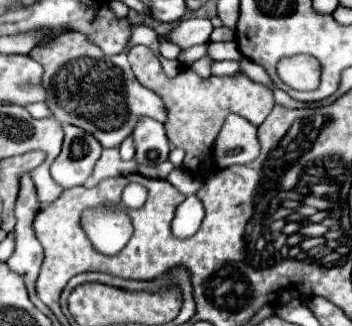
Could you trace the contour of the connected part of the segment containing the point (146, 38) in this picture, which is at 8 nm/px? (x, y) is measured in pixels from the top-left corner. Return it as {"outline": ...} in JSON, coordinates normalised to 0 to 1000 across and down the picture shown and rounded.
{"outline":[[[381,77],[375,83],[375,113],[369,113],[369,132],[364,144],[381,144],[381,138],[415,138],[432,150],[432,163],[443,175],[455,175],[455,156],[449,156],[449,101],[415,77]]]}

